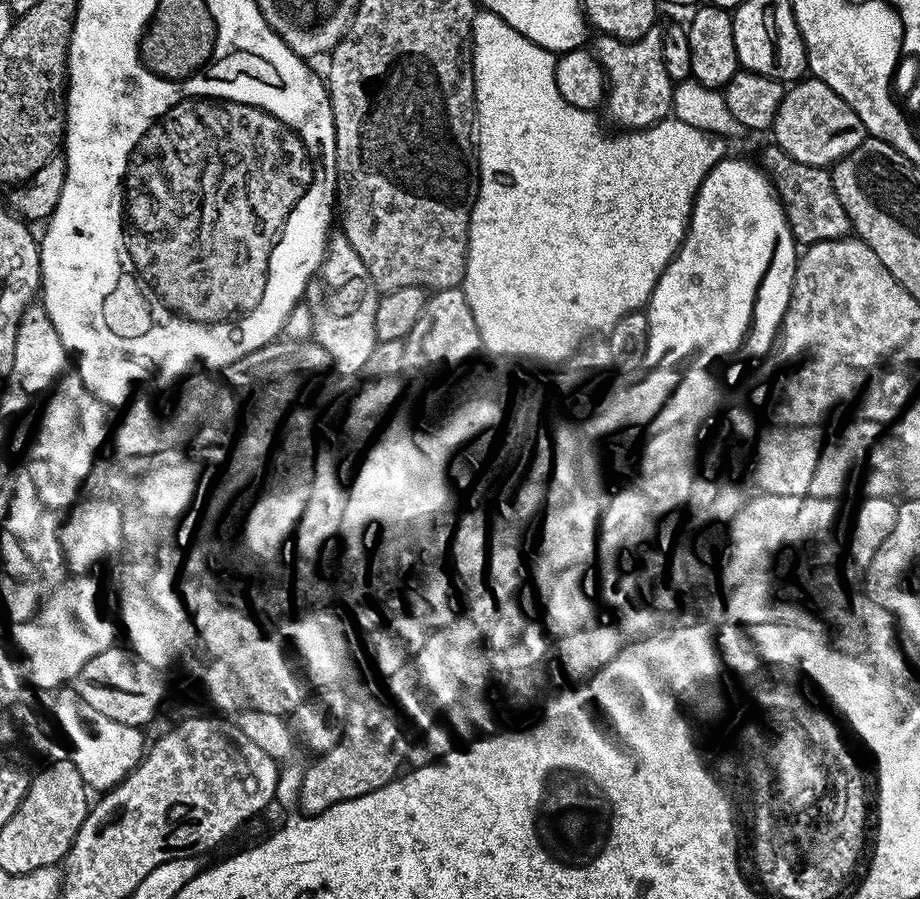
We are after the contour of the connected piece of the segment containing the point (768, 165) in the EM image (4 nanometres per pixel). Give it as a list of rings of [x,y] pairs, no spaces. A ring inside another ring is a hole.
[[[768,142],[761,150],[758,164],[768,173],[768,178],[780,197],[780,205],[784,208],[792,237],[801,245],[807,246],[823,240],[840,240],[852,232],[850,218],[846,210],[842,210],[838,194],[834,194],[834,182],[828,168],[798,162],[790,158],[790,154],[786,154],[774,142]]]

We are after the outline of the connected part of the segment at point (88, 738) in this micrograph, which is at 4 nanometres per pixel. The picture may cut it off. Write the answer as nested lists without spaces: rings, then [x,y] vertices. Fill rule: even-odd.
[[[92,684],[80,692],[80,728],[70,733],[71,762],[78,766],[78,774],[82,774],[84,783],[92,790],[116,787],[135,770],[146,751],[143,734],[134,725],[116,717],[114,693],[100,684]]]

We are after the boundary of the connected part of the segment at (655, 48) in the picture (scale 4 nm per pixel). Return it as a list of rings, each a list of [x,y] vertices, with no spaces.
[[[659,31],[647,32],[637,40],[619,40],[613,36],[603,34],[595,37],[596,48],[594,55],[599,60],[606,77],[606,108],[608,116],[617,124],[620,130],[635,130],[649,128],[651,124],[657,124],[660,120],[669,119],[672,111],[672,90],[674,81],[670,74],[666,74],[666,66],[662,62],[662,36]]]

